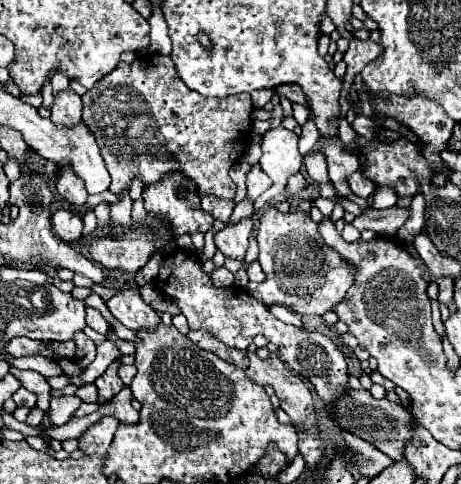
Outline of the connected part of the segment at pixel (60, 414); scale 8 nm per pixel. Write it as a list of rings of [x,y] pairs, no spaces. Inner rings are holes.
[[[71,394],[71,396],[53,396],[51,398],[51,408],[49,408],[51,422],[55,426],[69,422],[79,406],[81,406],[81,400],[75,394]]]

